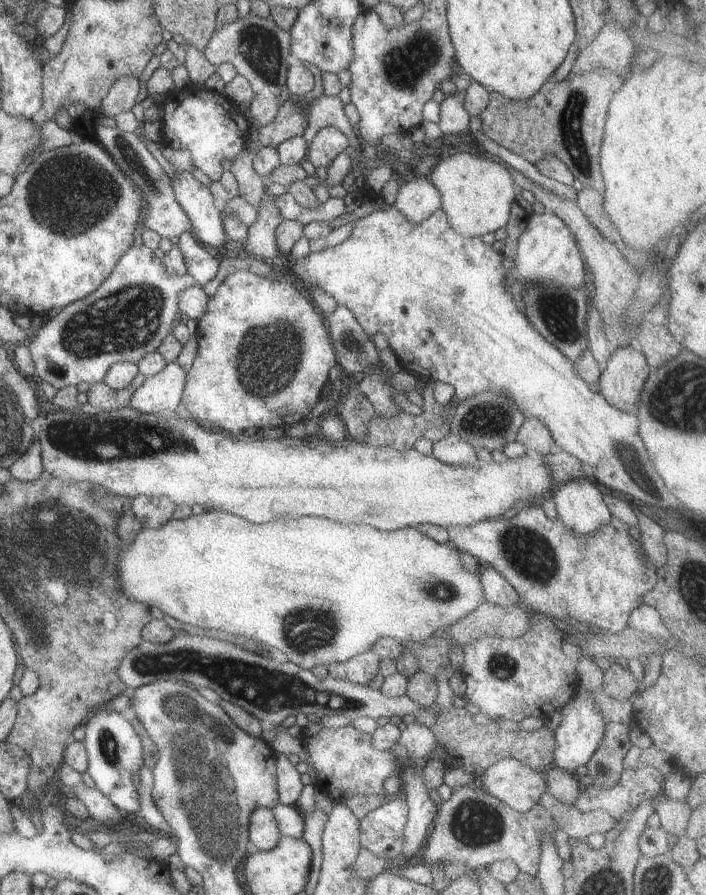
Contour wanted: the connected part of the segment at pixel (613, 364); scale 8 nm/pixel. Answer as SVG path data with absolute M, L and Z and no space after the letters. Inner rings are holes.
M638 346L613 348L600 377L600 394L618 410L639 412L650 366Z

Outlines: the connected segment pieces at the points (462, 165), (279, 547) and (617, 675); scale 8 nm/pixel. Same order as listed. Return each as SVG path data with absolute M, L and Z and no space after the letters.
M457 153L440 162L432 170L429 176L431 183L438 189L441 196L441 208L447 216L450 226L466 238L481 237L490 232L496 232L498 228L505 227L510 220L510 204L515 201L515 182L507 165L495 158L478 158L472 154Z
M209 509L200 514L192 514L183 519L172 518L169 521L166 521L166 524L160 525L158 528L143 526L136 533L134 541L119 542L118 546L120 554L120 556L118 556L118 566L120 572L117 574L117 580L120 582L123 594L126 595L128 599L132 599L133 601L142 604L147 604L150 608L152 606L154 606L154 608L160 608L165 615L168 614L168 616L172 616L172 618L179 620L183 624L192 624L192 626L198 626L198 628L210 630L211 634L218 632L226 632L226 634L240 634L240 636L253 640L256 643L269 648L270 650L272 648L282 650L282 652L286 654L289 661L292 661L294 664L297 664L299 667L306 670L312 670L312 668L316 668L316 666L329 667L334 663L346 662L353 656L356 656L358 653L372 650L373 646L376 644L376 641L380 640L382 637L396 639L401 643L425 643L428 639L434 637L436 630L451 627L454 623L465 619L472 611L475 611L482 603L486 602L482 581L480 580L478 574L470 572L468 569L464 568L461 561L461 551L450 544L433 541L429 536L426 536L422 531L419 531L417 527L401 528L395 530L394 532L382 532L382 530L376 530L376 528L370 528L370 526L342 526L342 524L336 524L336 522L330 522L330 520L320 520L320 518L298 518L298 520L286 520L286 522L274 522L274 524L252 524L252 522L246 522L246 520L242 520L242 518L238 518L238 516L234 516L233 514L216 509Z
M614 664L604 670L603 687L601 690L612 698L630 700L640 690L641 684L628 668Z

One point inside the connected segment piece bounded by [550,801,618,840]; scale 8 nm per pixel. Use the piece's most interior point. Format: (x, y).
(576, 824)

